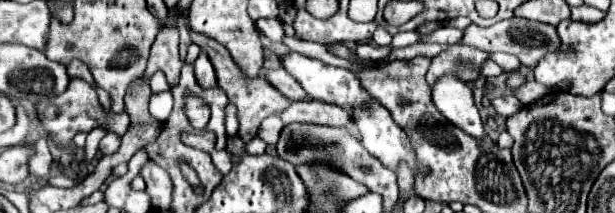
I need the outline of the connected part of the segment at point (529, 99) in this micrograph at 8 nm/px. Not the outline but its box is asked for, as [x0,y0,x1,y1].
[515,81,551,105]

